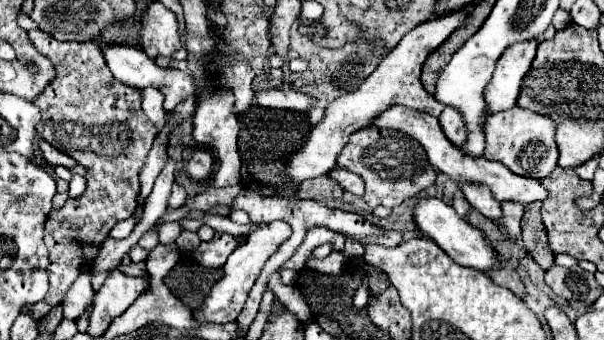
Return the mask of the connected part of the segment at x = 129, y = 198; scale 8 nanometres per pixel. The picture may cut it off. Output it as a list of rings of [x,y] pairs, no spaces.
[[[40,29],[28,31],[28,37],[40,53],[44,53],[52,59],[52,63],[56,65],[56,71],[58,71],[58,77],[34,101],[34,105],[42,113],[42,119],[36,125],[36,131],[44,141],[50,141],[54,147],[68,153],[70,157],[74,157],[80,165],[84,165],[88,169],[88,187],[86,187],[84,195],[80,199],[68,199],[60,211],[52,211],[46,219],[44,243],[50,253],[50,257],[48,257],[50,259],[50,263],[48,263],[50,291],[40,303],[24,309],[24,311],[32,311],[36,315],[36,319],[42,319],[54,305],[64,301],[68,287],[72,287],[78,273],[92,263],[92,259],[96,257],[96,253],[100,249],[100,243],[108,237],[110,229],[118,221],[128,219],[136,211],[136,207],[138,207],[136,195],[140,195],[138,193],[140,191],[140,167],[144,165],[144,159],[148,157],[148,151],[150,151],[158,131],[142,111],[142,91],[136,87],[122,85],[120,81],[114,79],[114,75],[108,71],[108,65],[104,63],[100,45],[90,43],[90,41],[88,43],[62,43],[62,41],[52,39],[52,35],[48,35]]]

